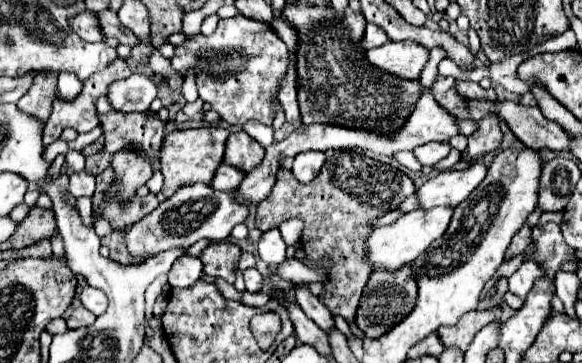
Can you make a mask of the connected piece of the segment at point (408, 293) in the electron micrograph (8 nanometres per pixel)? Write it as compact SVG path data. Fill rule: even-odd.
M404 265L394 273L388 273L384 269L372 271L372 275L364 287L362 299L360 299L360 307L358 307L358 315L356 315L358 327L370 339L380 337L384 331L390 331L414 307L416 291L418 291L418 287L416 287L416 281L412 279L412 267L410 265Z

